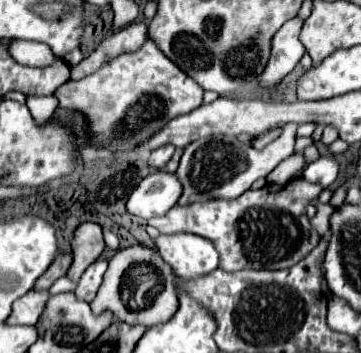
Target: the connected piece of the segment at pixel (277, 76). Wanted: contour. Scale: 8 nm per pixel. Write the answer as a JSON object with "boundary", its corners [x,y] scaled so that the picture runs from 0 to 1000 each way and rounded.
{"boundary":[[[825,48],[803,54],[776,76],[776,88],[753,110],[748,173],[726,201],[726,212],[715,218],[709,241],[737,252],[765,246],[831,178],[837,156],[848,150],[842,127],[825,110],[831,82],[837,82],[837,59]]]}

